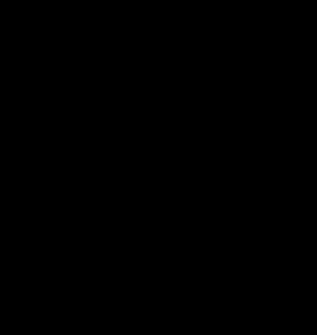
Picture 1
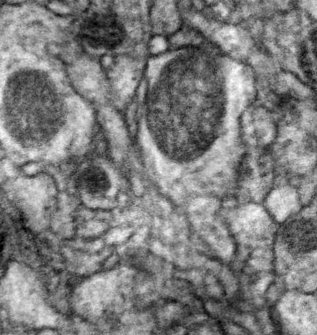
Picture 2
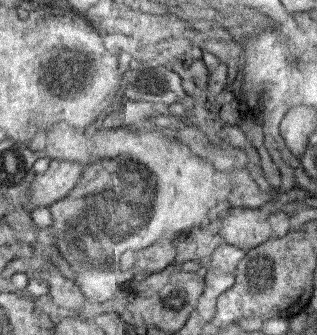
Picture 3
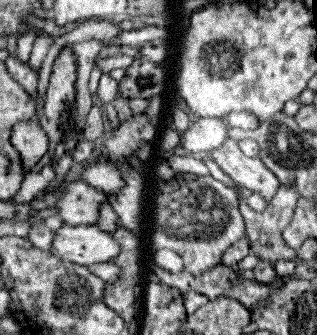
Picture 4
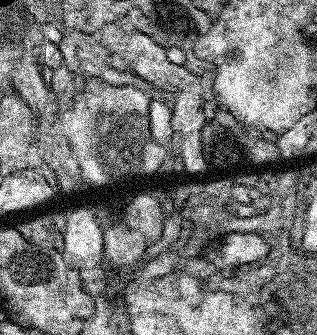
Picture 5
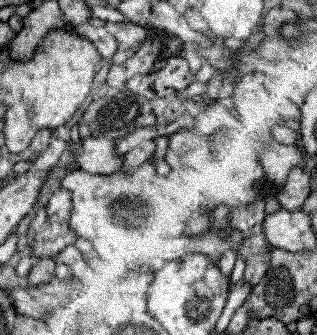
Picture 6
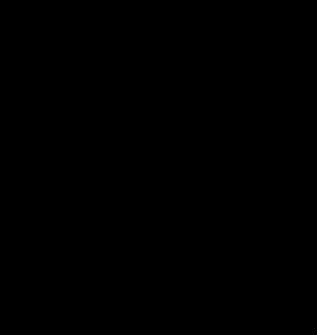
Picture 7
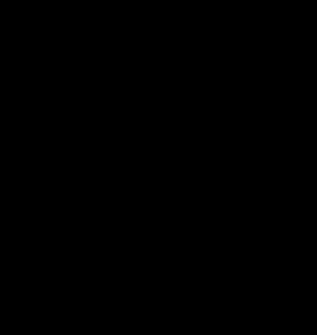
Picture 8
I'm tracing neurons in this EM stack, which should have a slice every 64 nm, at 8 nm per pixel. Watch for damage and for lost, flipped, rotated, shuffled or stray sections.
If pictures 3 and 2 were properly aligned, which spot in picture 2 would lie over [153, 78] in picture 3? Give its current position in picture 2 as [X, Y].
[88, 184]

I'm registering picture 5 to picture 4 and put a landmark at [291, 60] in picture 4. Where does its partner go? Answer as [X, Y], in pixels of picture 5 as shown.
[257, 9]

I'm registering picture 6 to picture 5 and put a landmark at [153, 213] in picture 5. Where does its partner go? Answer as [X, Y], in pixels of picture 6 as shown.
[261, 150]

